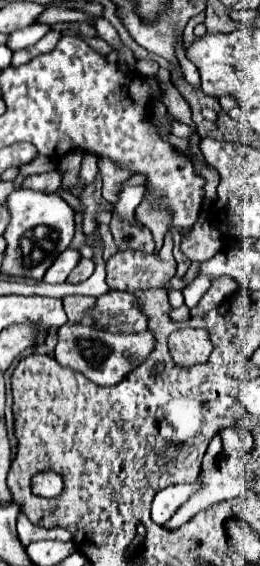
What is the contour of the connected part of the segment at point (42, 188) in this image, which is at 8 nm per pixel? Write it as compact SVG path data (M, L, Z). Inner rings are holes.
M50 170L46 174L34 174L24 180L24 186L30 190L38 192L56 192L62 184L62 172L60 170Z

